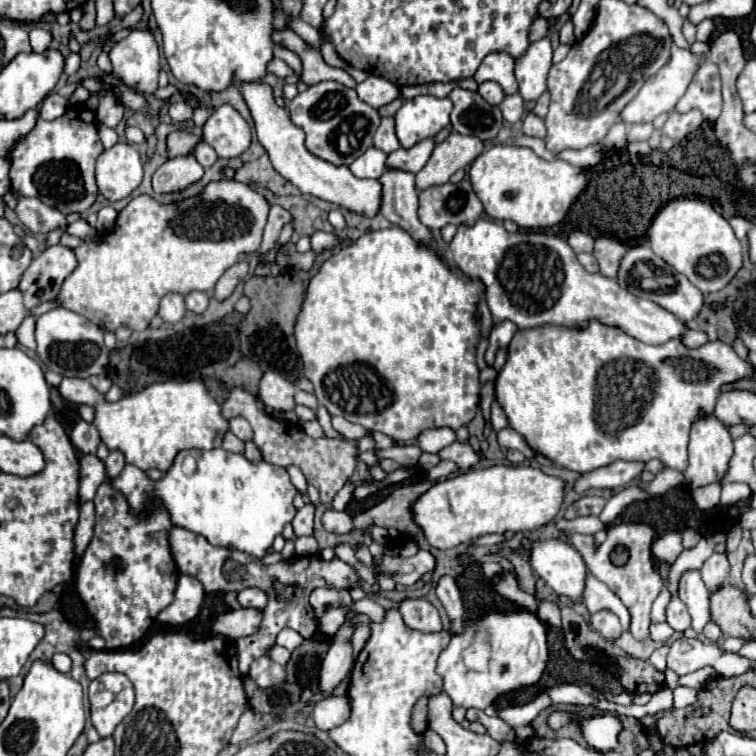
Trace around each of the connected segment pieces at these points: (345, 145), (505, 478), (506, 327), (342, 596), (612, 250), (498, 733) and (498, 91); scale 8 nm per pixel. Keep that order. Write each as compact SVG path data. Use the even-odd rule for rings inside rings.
M320 82L296 94L288 104L288 114L290 120L306 132L308 152L334 166L350 166L362 156L372 146L372 136L380 124L378 112L358 100L356 90L346 88L340 82Z
M496 464L482 470L470 470L466 474L458 474L454 478L434 484L430 490L426 490L422 496L414 500L412 518L422 528L432 548L454 548L458 544L468 544L484 534L504 534L506 530L510 532L536 530L546 524L546 518L550 518L550 506L556 506L556 502L562 503L562 494L564 494L564 482L560 478L548 476L538 468L530 466Z
M502 322L500 326L496 326L496 328L490 332L490 346L488 346L486 356L484 356L488 366L494 364L494 352L496 352L498 348L506 348L506 346L510 344L514 332L516 332L516 326L514 326L512 322Z
M316 588L310 594L310 606L314 608L314 622L320 624L320 618L324 616L326 610L330 608L340 608L340 606L352 606L352 598L348 590L334 590L334 588Z
M600 236L596 238L596 246L594 246L594 256L600 264L600 272L608 278L614 278L618 272L618 264L620 258L624 256L626 246L620 244L618 240L614 240L612 236Z
M468 710L466 718L468 718L470 722L478 720L478 722L488 730L488 734L490 734L490 736L494 736L494 740L498 740L498 742L508 740L508 733L511 728L506 724L506 722L504 722L504 720L499 718L498 715L488 716L484 714L484 710Z
M484 82L484 84L480 84L478 86L478 94L486 102L490 102L490 104L500 104L502 98L504 98L504 92L502 92L502 88L496 82Z

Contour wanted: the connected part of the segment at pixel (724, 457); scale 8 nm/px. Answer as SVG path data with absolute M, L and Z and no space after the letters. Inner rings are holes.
M714 416L698 420L690 432L688 454L690 464L684 472L688 486L698 488L714 482L720 484L722 476L726 476L730 456L734 454L726 426Z

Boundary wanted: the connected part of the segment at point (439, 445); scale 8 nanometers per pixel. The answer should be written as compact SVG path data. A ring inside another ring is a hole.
M436 428L436 430L424 430L418 438L418 446L424 452L440 452L442 448L450 446L456 440L456 432L452 428Z

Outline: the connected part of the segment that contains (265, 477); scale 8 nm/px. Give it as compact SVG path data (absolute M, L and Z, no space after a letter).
M224 448L178 452L174 466L160 482L150 482L140 468L126 464L112 484L136 510L142 508L142 502L150 492L154 492L158 498L162 496L174 526L182 526L204 536L212 546L240 550L252 558L262 558L272 546L274 538L282 534L284 526L290 524L296 514L292 500L298 490L290 482L286 468L268 464L264 460L254 464L246 456L226 452Z

